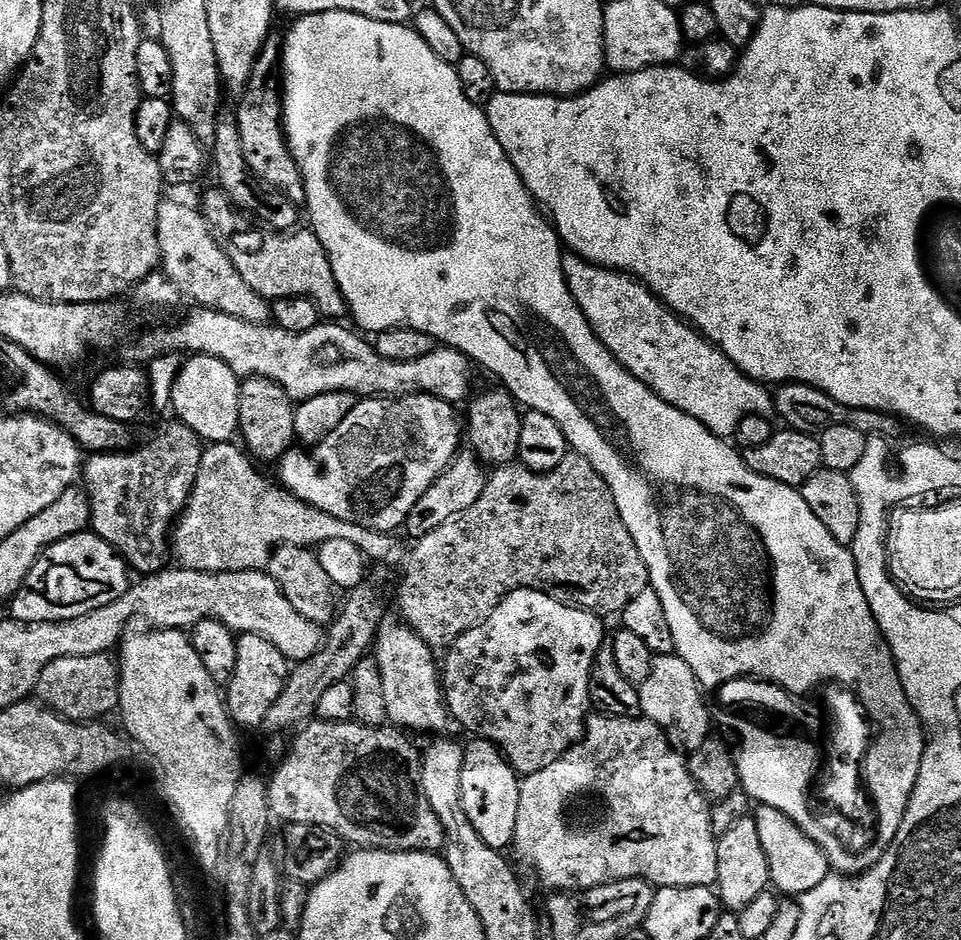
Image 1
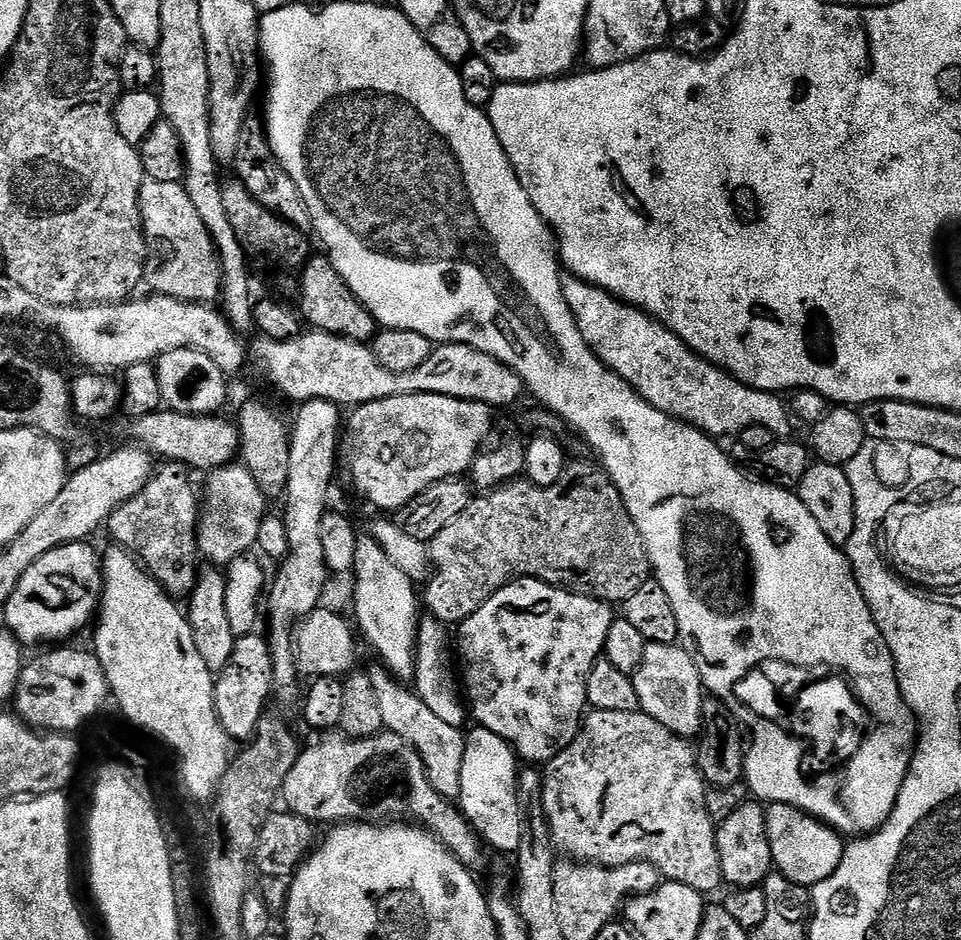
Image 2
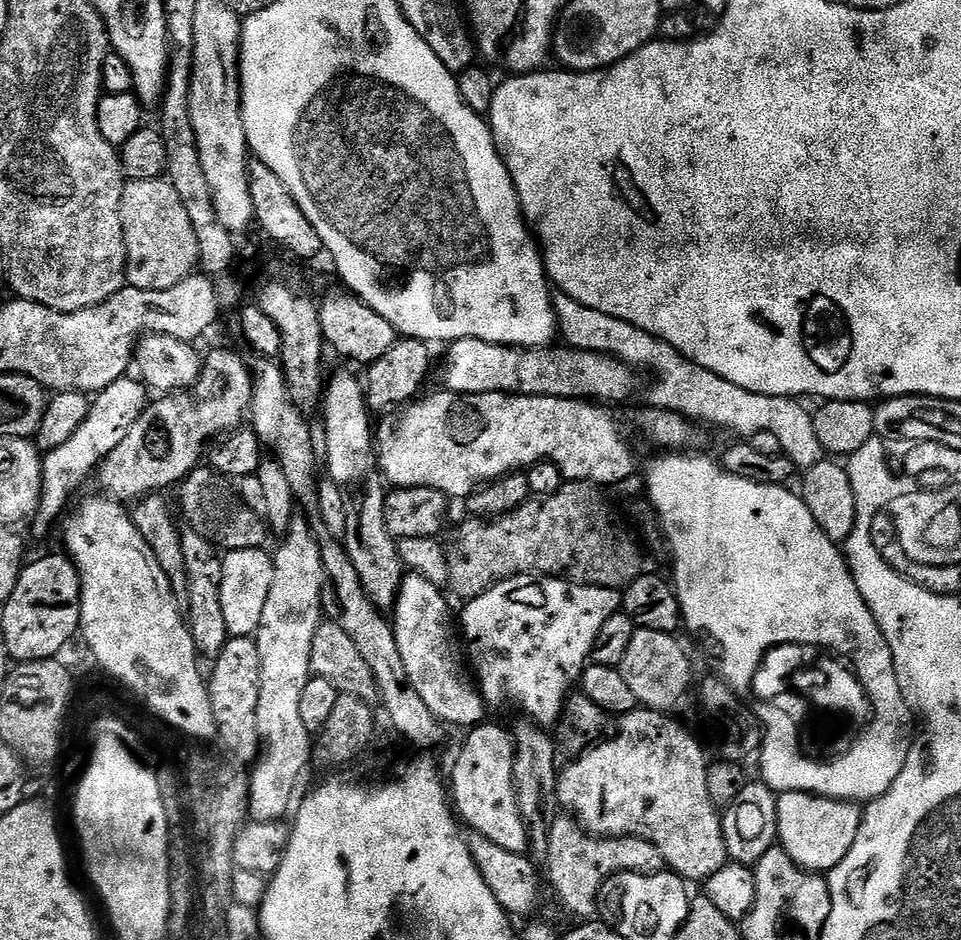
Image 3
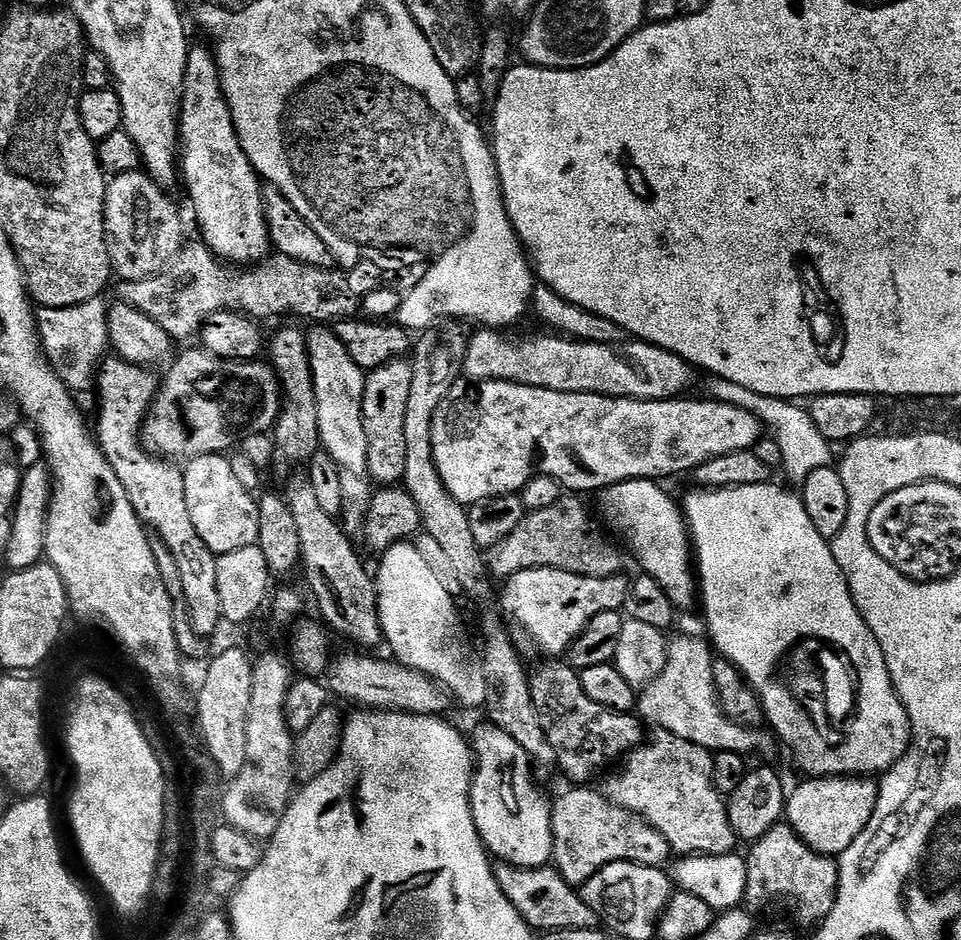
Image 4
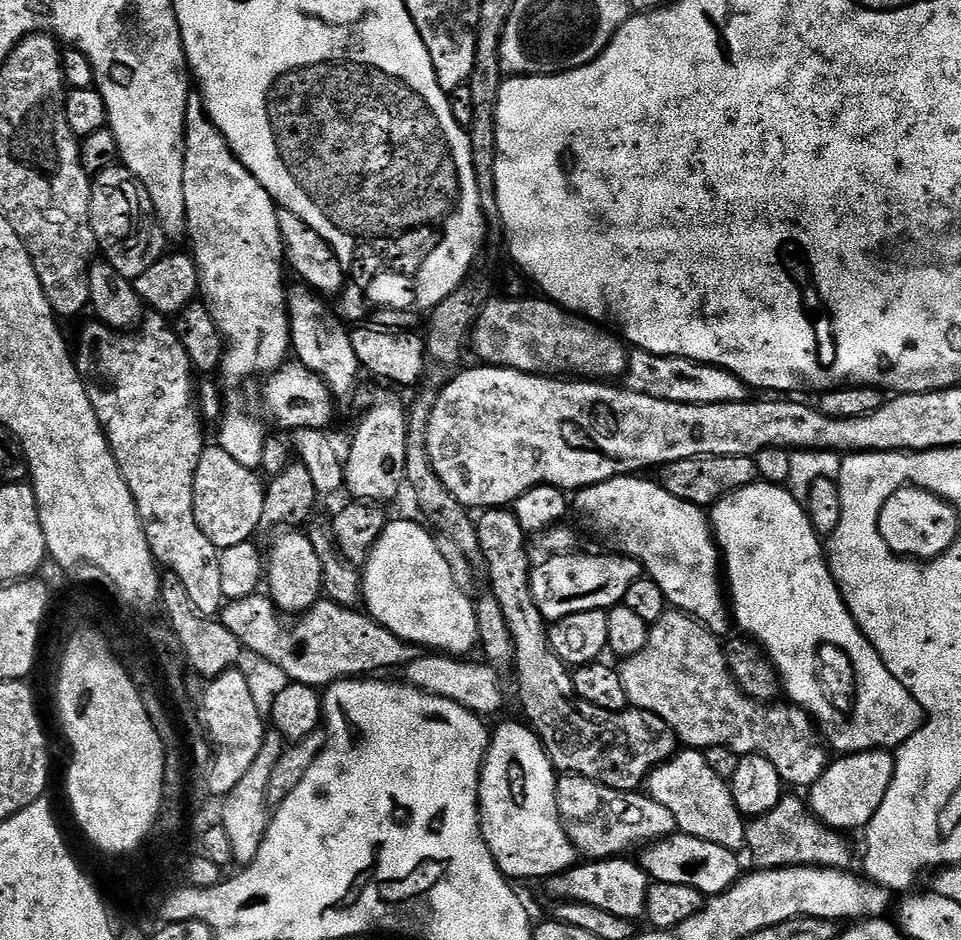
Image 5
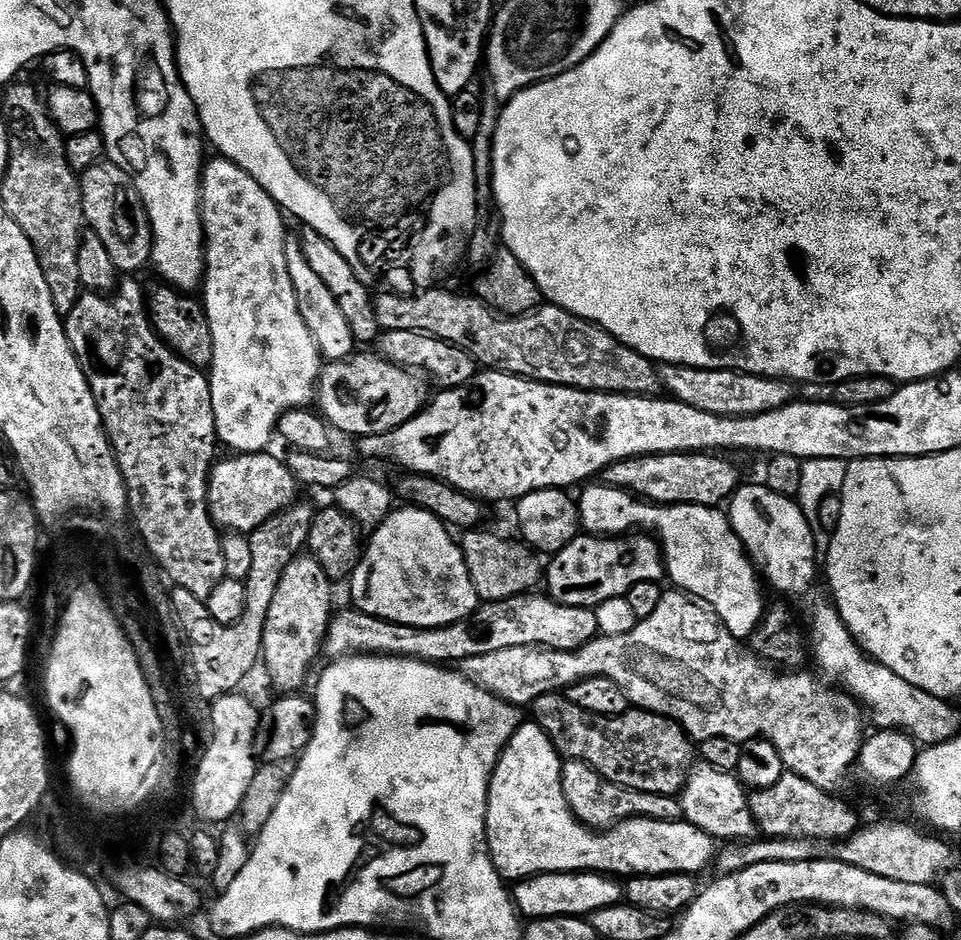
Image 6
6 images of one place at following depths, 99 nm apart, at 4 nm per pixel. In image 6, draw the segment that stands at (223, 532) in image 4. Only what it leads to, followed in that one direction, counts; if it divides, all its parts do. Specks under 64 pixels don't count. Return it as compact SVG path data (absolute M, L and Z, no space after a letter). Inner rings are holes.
M265 450L257 454L228 456L228 459L221 459L213 465L208 478L208 512L213 524L219 529L232 534L251 535L262 522L268 521L274 514L280 513L297 501L300 485L290 473L287 463L281 457L278 459L270 453Z

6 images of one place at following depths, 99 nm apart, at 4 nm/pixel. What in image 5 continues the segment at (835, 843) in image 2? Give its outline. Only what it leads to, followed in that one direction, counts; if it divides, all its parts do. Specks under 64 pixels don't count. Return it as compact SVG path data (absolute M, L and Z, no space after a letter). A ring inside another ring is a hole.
M888 750L853 752L833 759L807 793L806 803L812 815L841 834L849 834L855 828L867 829L878 806L882 806L882 798L886 798L886 790L890 790L895 765L895 755Z

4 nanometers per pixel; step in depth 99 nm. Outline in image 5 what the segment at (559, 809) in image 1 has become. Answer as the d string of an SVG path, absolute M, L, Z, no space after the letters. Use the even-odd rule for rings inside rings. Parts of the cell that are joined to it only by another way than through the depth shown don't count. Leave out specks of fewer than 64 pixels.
M680 750L671 760L667 760L648 776L646 781L647 795L654 798L654 802L662 802L670 814L674 814L677 829L685 836L693 836L706 842L714 842L714 846L726 846L726 850L737 854L746 848L746 820L740 815L738 806L734 806L734 798L729 781L718 778L710 766L706 766L706 758L700 750Z

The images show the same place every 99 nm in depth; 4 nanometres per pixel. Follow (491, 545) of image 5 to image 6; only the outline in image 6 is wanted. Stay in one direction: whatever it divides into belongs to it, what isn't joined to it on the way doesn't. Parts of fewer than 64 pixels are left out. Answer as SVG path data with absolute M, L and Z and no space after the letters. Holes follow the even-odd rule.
M558 692L540 696L530 706L530 712L531 719L542 726L542 730L548 735L550 742L554 742L564 760L584 760L602 778L623 788L655 796L679 797L698 760L698 748L692 737L679 722L668 716L643 710L629 710L621 716L593 716L591 712L582 710L582 706L574 706L567 695Z

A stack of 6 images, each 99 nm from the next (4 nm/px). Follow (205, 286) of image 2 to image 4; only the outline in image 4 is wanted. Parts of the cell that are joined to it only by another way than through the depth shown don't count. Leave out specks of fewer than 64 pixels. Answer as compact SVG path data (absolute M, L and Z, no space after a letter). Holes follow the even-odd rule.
M143 170L108 180L104 225L112 267L115 275L124 282L145 280L163 272L180 255L186 243L184 220L175 202Z

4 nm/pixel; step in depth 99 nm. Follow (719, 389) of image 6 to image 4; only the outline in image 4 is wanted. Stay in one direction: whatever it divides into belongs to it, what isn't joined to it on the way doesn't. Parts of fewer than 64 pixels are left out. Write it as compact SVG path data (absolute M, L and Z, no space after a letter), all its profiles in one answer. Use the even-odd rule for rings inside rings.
M476 330L471 333L463 375L469 381L501 380L534 386L542 390L558 390L566 394L598 394L610 398L626 398L627 400L674 400L685 395L684 392L698 377L697 369L678 358L672 352L662 350L643 340L629 339L629 344L592 344L588 340L574 340L560 334L544 334L548 336L532 336L529 340L506 340L496 330Z

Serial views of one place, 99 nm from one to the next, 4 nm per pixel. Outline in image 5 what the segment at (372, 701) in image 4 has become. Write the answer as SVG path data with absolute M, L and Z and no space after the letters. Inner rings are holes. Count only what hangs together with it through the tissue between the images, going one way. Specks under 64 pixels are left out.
M420 654L409 664L403 665L403 679L413 688L466 706L466 710L481 718L489 718L504 704L504 688L495 667L487 662L475 664L472 658L457 658L447 654Z

